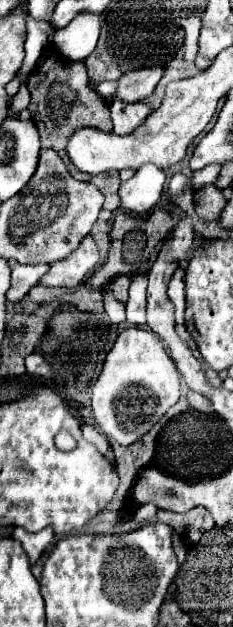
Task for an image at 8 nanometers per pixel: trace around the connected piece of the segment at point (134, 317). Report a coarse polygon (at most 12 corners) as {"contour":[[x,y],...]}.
{"contour":[[147,274],[131,278],[127,322],[145,324]]}

